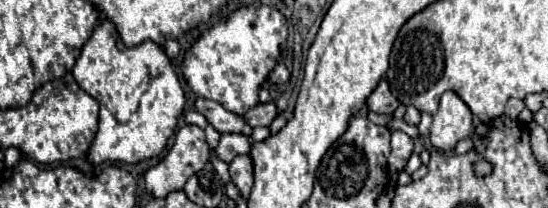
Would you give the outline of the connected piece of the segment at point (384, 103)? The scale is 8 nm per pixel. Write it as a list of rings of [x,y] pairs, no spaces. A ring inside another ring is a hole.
[[[382,79],[378,83],[378,87],[372,91],[372,95],[368,97],[368,109],[374,113],[380,113],[380,115],[392,115],[398,105],[400,103],[396,97],[392,97],[386,79]]]

